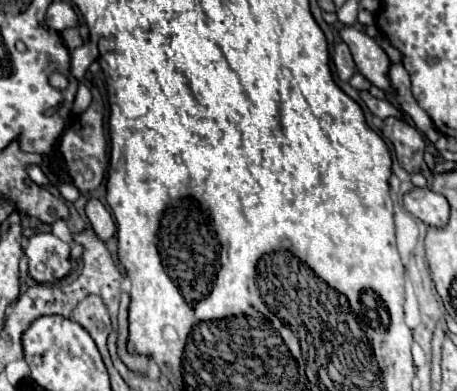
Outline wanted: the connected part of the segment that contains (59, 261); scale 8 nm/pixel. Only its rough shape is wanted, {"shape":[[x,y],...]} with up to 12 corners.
{"shape":[[34,233],[24,247],[30,277],[60,281],[72,269],[70,245]]}

